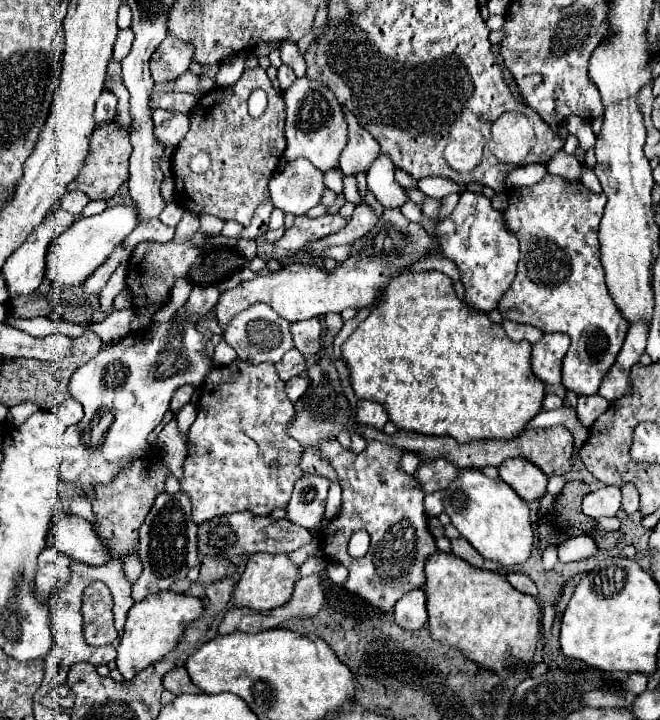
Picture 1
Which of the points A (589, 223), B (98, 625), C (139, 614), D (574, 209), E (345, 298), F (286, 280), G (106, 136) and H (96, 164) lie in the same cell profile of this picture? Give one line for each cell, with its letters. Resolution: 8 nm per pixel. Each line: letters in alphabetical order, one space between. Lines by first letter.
A D
B
C
E F
G H

